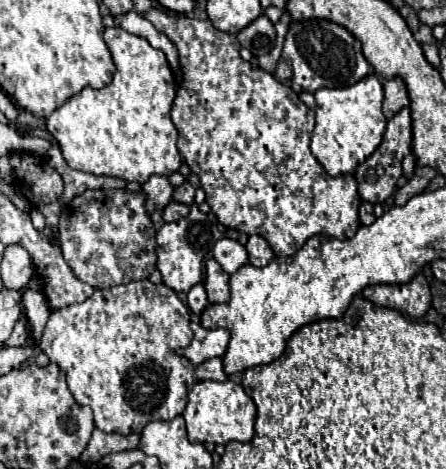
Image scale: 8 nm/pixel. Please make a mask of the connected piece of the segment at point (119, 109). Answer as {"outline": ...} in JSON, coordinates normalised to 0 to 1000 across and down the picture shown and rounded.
{"outline":[[[271,58],[235,62],[235,92],[258,130],[253,173],[231,190],[186,190],[177,203],[164,203],[141,228],[123,232],[105,254],[110,284],[132,301],[132,318],[159,360],[262,377],[285,390],[321,394],[339,373],[379,377],[401,365],[406,330],[397,322],[397,275],[383,258],[383,224],[392,215],[392,168],[388,151],[361,104],[339,100],[321,79],[294,75]]]}

